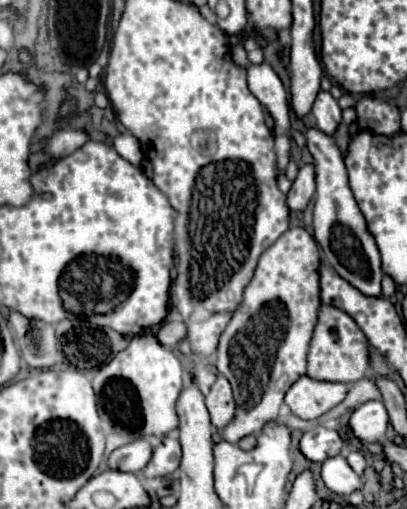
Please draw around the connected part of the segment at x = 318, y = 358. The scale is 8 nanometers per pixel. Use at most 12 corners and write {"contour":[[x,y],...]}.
{"contour":[[321,305],[307,357],[317,381],[355,383],[369,343],[341,309]]}

